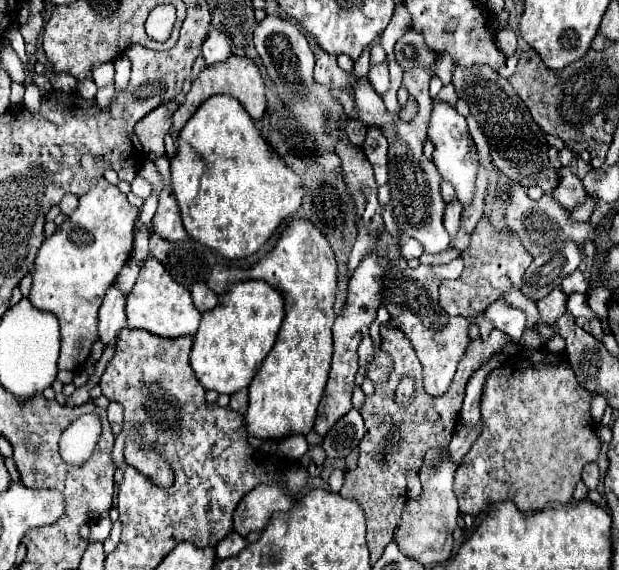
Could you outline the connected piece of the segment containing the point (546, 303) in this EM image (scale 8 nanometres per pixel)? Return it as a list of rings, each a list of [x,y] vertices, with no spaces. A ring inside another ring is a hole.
[[[554,288],[546,298],[542,298],[538,302],[538,310],[540,310],[540,322],[548,322],[552,324],[554,320],[558,320],[562,314],[566,314],[566,294],[560,288]]]

